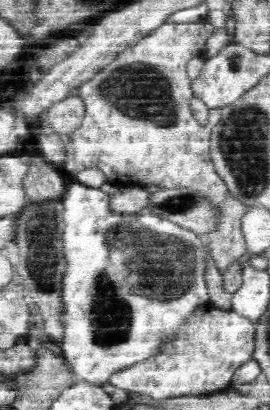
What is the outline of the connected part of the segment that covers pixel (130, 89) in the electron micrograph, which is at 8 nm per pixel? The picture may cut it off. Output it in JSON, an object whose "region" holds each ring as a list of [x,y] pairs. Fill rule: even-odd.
{"region":[[[205,18],[193,23],[171,22],[168,19],[138,43],[126,46],[114,62],[83,82],[78,90],[85,102],[85,114],[80,126],[64,135],[62,171],[77,175],[85,168],[98,167],[106,175],[109,188],[120,183],[157,188],[188,188],[202,195],[216,216],[230,192],[211,162],[211,128],[200,125],[189,109],[193,96],[190,79],[186,75],[186,63],[196,54],[203,53],[206,40],[214,30]]]}

